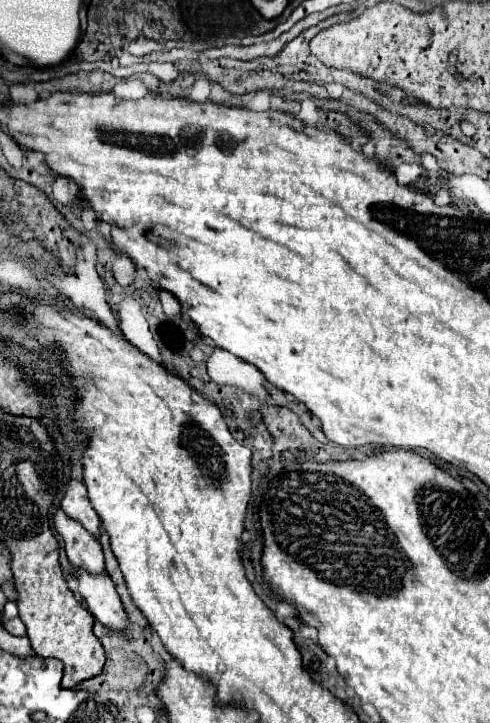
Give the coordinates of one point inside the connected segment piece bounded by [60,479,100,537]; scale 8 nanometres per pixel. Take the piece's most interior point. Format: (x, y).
(75, 502)

